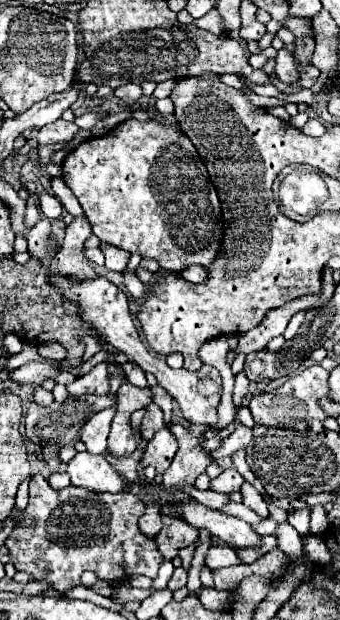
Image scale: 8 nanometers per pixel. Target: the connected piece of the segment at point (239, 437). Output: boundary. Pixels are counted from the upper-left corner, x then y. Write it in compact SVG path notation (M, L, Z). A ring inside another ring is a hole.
M234 421L234 423L236 423L234 433L232 433L228 439L224 439L224 443L222 443L218 449L210 451L212 461L220 461L220 459L224 459L224 457L230 457L230 455L234 455L236 451L244 449L244 447L252 441L252 429L250 429L250 427L244 427L240 421Z

